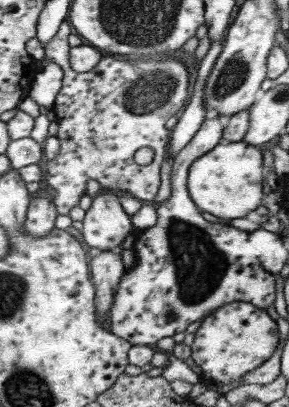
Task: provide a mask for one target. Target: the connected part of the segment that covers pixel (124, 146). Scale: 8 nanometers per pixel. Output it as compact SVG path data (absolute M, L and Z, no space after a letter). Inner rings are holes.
M64 22L60 26L60 31L54 36L54 39L48 43L45 47L44 58L42 58L38 63L40 63L40 72L43 71L43 67L50 61L54 60L62 69L65 71L65 76L63 77L63 86L58 94L58 98L56 98L55 107L52 110L51 116L55 118L59 123L59 134L57 135L60 138L60 155L53 159L52 161L43 161L44 169L45 169L45 179L43 185L45 186L42 189L38 189L36 193L30 193L31 200L33 198L37 198L40 196L48 196L50 200L57 205L57 209L59 210L60 215L69 215L69 213L74 209L74 207L78 206L80 203L80 199L86 195L86 185L88 185L88 181L90 179L95 179L101 185L102 190L106 189L121 189L125 192L128 192L137 198L140 198L143 201L152 202L154 197L156 197L156 189L158 189L158 167L162 167L164 161L164 153L166 153L166 143L168 143L168 131L164 129L164 121L166 121L166 117L170 118L170 115L174 115L180 107L182 107L182 103L188 99L188 91L186 91L186 85L188 85L188 77L186 77L186 71L184 71L184 65L180 63L180 61L174 61L174 59L164 59L164 61L160 61L159 58L151 58L148 61L137 61L132 59L132 57L124 56L124 55L116 55L114 56L106 56L103 60L90 72L80 73L79 70L74 69L71 66L70 60L70 48L68 47L68 25L70 23ZM142 147L150 147L154 151L154 159L147 165L138 165L136 161L134 161L134 155L136 155L136 151L138 149L142 149Z

